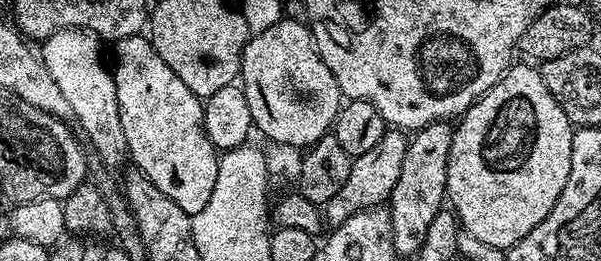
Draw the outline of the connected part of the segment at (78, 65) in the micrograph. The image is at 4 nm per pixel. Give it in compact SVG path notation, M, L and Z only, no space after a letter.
M64 27L49 35L40 48L40 58L65 100L72 105L73 120L82 126L94 146L97 162L104 168L115 169L127 162L128 152L124 125L120 125L120 105L116 101L116 85L109 66L102 64L102 47L97 35L81 27Z

